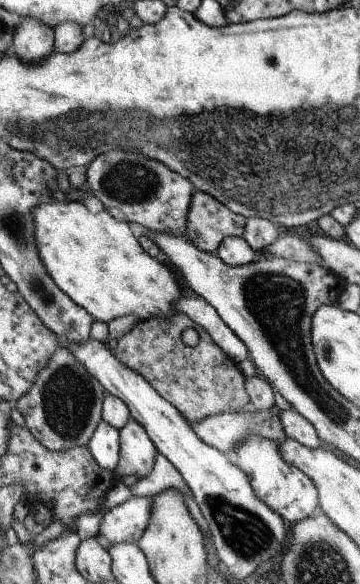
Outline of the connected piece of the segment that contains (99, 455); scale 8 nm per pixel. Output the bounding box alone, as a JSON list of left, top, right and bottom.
[88,420,120,471]

